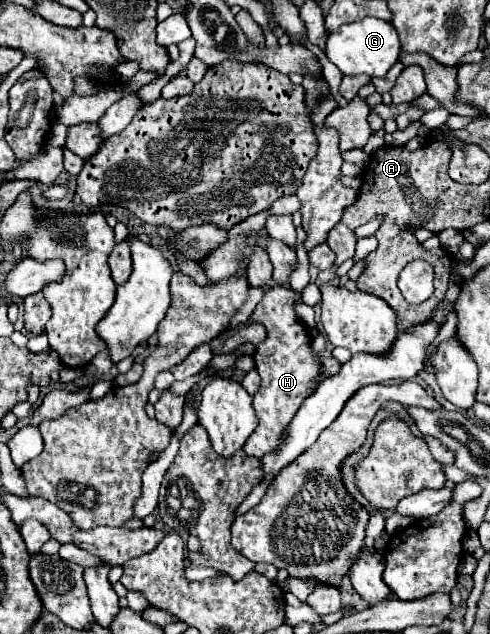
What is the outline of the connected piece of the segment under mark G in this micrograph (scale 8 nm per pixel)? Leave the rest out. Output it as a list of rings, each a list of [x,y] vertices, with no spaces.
[[[363,17],[353,23],[341,25],[337,31],[333,31],[327,39],[325,55],[331,63],[339,67],[343,75],[359,75],[365,73],[369,77],[385,77],[387,71],[397,63],[401,53],[401,41],[397,35],[397,29],[393,23],[377,19],[377,17]]]

